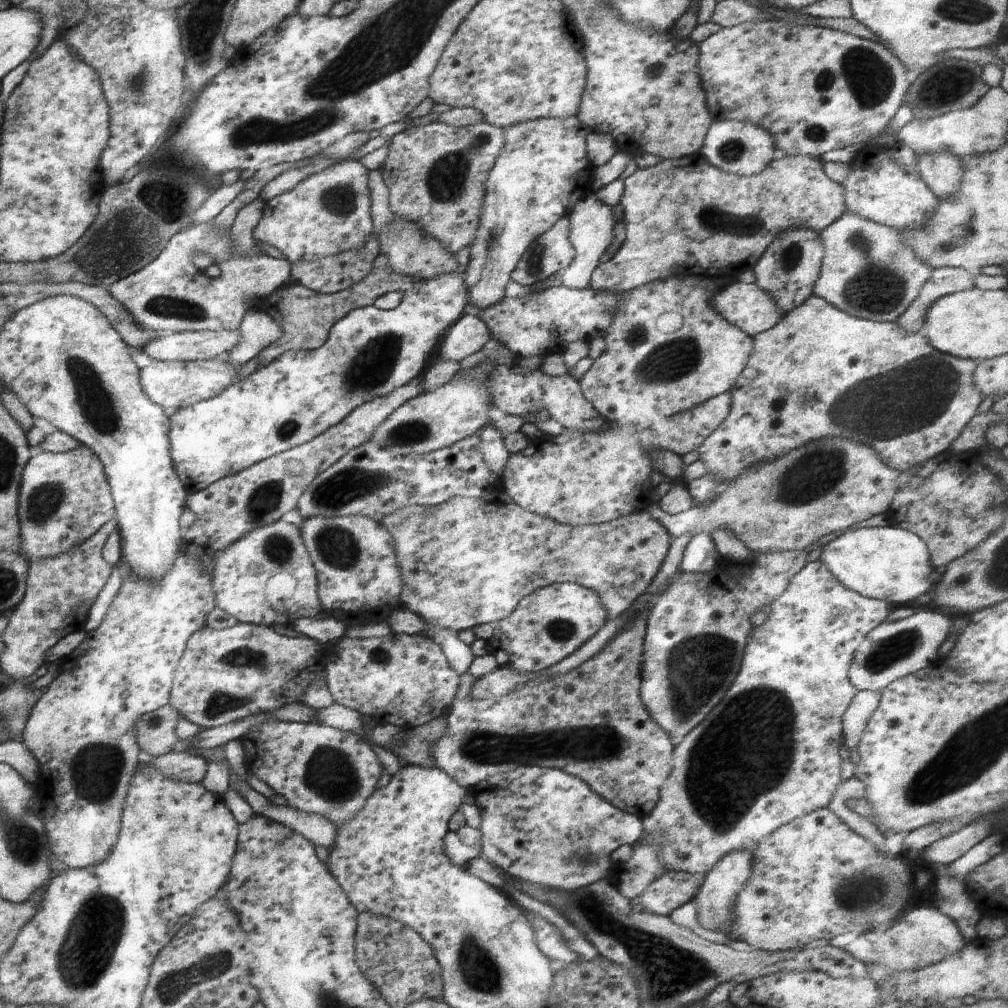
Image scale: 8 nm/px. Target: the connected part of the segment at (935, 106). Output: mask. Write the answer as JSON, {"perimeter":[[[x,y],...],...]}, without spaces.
{"perimeter":[[[948,57],[932,65],[911,84],[906,95],[907,105],[914,111],[912,120],[927,121],[940,115],[974,106],[990,87],[983,81],[983,67],[978,63]]]}

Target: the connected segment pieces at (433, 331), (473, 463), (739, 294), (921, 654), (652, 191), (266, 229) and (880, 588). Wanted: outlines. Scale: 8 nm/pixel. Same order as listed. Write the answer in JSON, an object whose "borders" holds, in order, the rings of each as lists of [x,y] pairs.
{"borders":[[[[461,269],[450,271],[446,274],[439,274],[432,278],[422,279],[415,282],[415,285],[403,292],[400,304],[396,308],[384,310],[376,308],[374,305],[369,307],[358,307],[351,310],[344,318],[341,318],[329,330],[327,341],[316,350],[309,351],[286,351],[283,352],[274,361],[259,367],[257,371],[231,384],[227,389],[224,389],[218,396],[211,399],[200,401],[195,405],[176,409],[174,414],[169,418],[169,443],[170,456],[174,465],[174,470],[182,482],[188,494],[192,494],[210,486],[213,482],[224,478],[226,475],[236,474],[241,470],[247,469],[249,466],[264,460],[265,458],[274,456],[276,453],[284,452],[285,450],[294,448],[298,445],[303,445],[325,430],[328,430],[332,425],[342,422],[358,406],[372,400],[391,393],[396,387],[401,387],[406,383],[418,380],[424,374],[424,366],[426,360],[435,352],[436,346],[442,342],[443,336],[447,330],[464,315],[464,306],[469,303],[469,292],[465,285],[465,280]]],[[[474,433],[445,449],[421,455],[395,455],[378,448],[372,441],[357,446],[318,473],[300,496],[297,507],[300,516],[337,517],[364,515],[380,522],[383,516],[405,506],[436,506],[452,497],[485,496],[485,492],[498,485],[481,453],[481,438]]],[[[732,282],[716,290],[711,302],[728,324],[752,338],[776,326],[783,314],[772,297],[752,282]]],[[[922,611],[900,620],[884,621],[870,630],[858,646],[850,665],[850,682],[858,691],[881,693],[891,682],[902,680],[911,674],[934,664],[938,649],[949,637],[952,619],[940,612]]],[[[698,153],[691,154],[690,157],[682,157],[679,159],[663,159],[656,166],[648,169],[639,169],[631,175],[623,178],[624,192],[620,199],[620,204],[624,208],[624,224],[626,225],[626,238],[618,252],[606,262],[599,264],[591,274],[589,287],[594,291],[628,291],[639,286],[645,285],[656,279],[668,279],[674,277],[694,277],[697,278],[714,278],[720,276],[724,272],[744,272],[746,269],[752,270],[755,264],[760,260],[763,252],[767,250],[767,246],[774,240],[779,233],[784,233],[788,229],[796,229],[803,227],[812,231],[815,235],[819,235],[831,222],[840,218],[844,214],[845,196],[842,184],[832,181],[826,173],[824,173],[823,162],[814,157],[806,155],[777,155],[776,158],[762,172],[745,177],[724,172],[706,162],[706,159]]],[[[340,160],[322,172],[310,175],[291,191],[265,202],[262,218],[254,229],[255,239],[267,250],[290,263],[315,261],[347,250],[359,249],[366,237],[373,232],[370,218],[371,198],[368,188],[368,171],[360,161]]],[[[900,527],[862,528],[844,532],[829,542],[820,560],[846,587],[862,596],[888,604],[922,601],[933,591],[936,581],[928,580],[933,568],[926,543],[909,530]]]]}

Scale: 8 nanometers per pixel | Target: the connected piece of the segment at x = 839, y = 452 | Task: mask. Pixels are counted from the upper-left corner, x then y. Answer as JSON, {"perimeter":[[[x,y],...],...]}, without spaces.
{"perimeter":[[[826,437],[820,439],[819,441],[811,442],[811,444],[804,445],[799,449],[794,449],[791,453],[785,454],[783,457],[777,458],[775,461],[770,461],[767,463],[761,463],[760,465],[753,465],[749,467],[743,475],[736,477],[731,483],[726,485],[726,488],[722,489],[722,492],[714,498],[714,500],[709,505],[698,506],[694,505],[690,510],[684,511],[683,513],[678,513],[677,515],[671,515],[664,512],[660,507],[658,502],[652,502],[651,506],[648,508],[649,515],[660,521],[668,534],[672,539],[677,536],[682,536],[688,533],[694,536],[699,532],[711,533],[716,530],[716,528],[724,527],[732,530],[738,540],[744,542],[744,544],[752,550],[753,552],[762,551],[804,551],[810,545],[813,545],[816,541],[819,541],[822,536],[828,536],[828,534],[834,534],[838,530],[844,530],[852,524],[857,522],[862,522],[862,520],[868,520],[872,516],[878,516],[878,514],[886,513],[894,500],[897,488],[895,487],[897,472],[895,469],[886,466],[878,457],[878,454],[872,450],[868,445],[863,445],[862,443],[856,442],[852,439],[847,439],[844,437]]]}

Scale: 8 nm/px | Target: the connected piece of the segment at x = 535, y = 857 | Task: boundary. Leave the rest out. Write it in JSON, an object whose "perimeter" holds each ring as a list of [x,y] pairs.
{"perimeter":[[[518,766],[512,774],[492,776],[490,782],[479,789],[476,805],[481,812],[481,849],[483,856],[513,879],[572,892],[589,884],[607,879],[612,861],[610,854],[624,843],[632,846],[643,834],[643,820],[629,812],[616,808],[594,792],[586,782],[563,770]]]}

